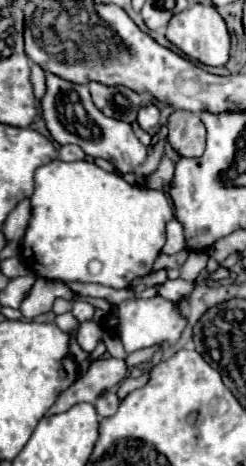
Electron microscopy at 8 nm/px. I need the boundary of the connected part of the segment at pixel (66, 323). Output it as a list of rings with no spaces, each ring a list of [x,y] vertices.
[[[67,312],[67,314],[61,314],[61,316],[55,316],[55,324],[63,330],[63,332],[71,332],[73,328],[77,328],[77,318],[71,314],[71,312]]]

